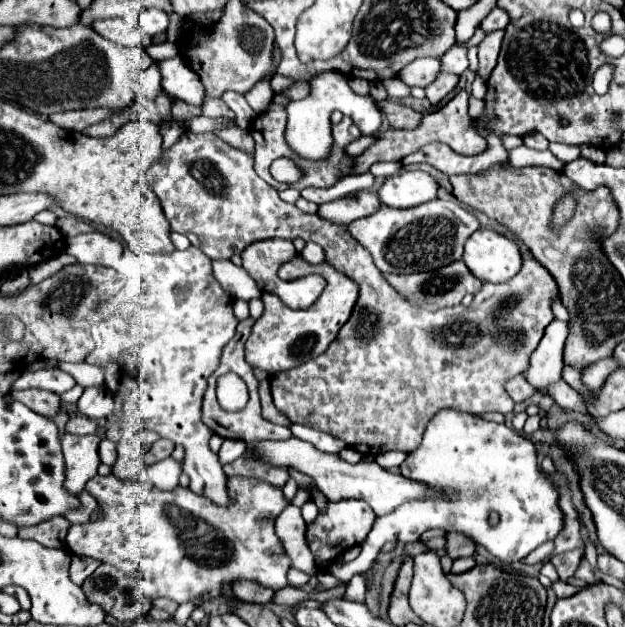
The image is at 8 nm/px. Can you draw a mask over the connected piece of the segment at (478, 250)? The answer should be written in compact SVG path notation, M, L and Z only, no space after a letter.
M477 230L465 244L463 262L481 282L507 282L521 270L515 242L493 230Z

